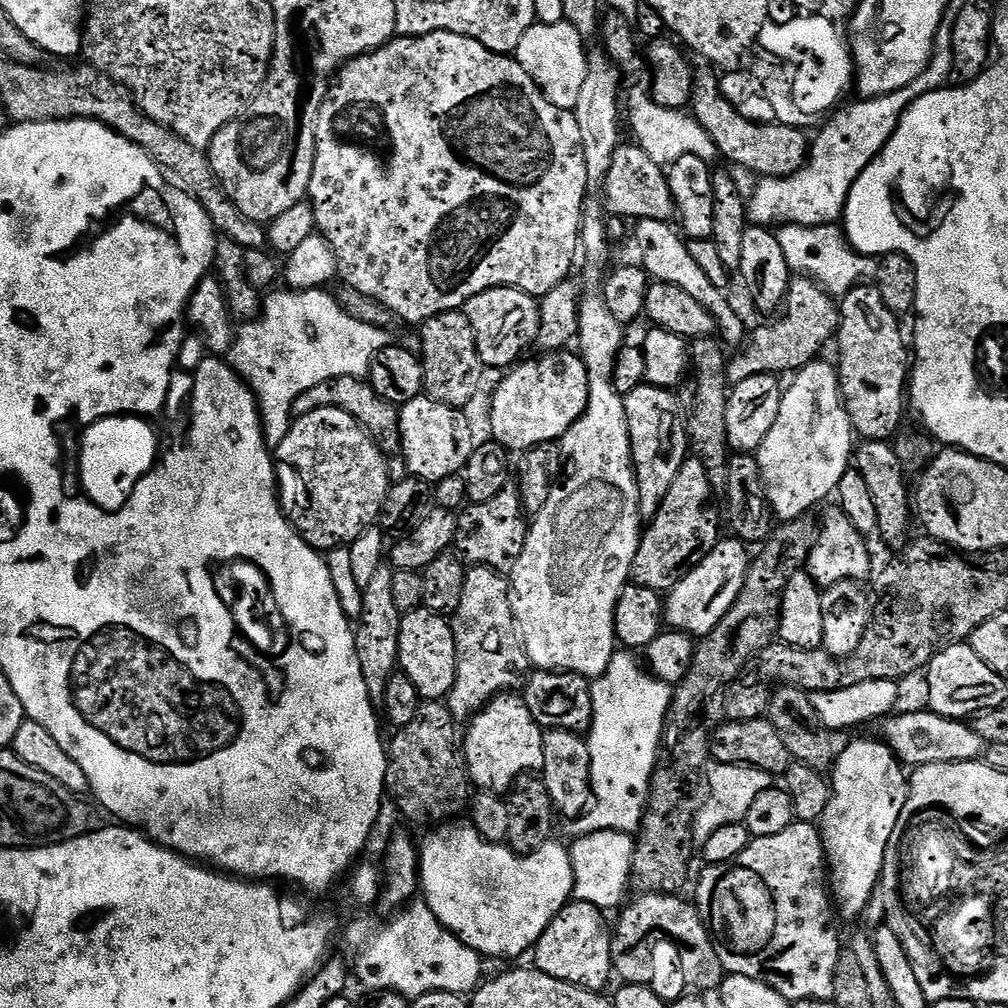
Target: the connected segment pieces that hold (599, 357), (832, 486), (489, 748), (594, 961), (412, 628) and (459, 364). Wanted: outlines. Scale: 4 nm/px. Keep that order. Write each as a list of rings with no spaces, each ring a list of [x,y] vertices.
[[[585,295],[580,302],[580,331],[578,335],[579,355],[584,361],[588,371],[588,409],[580,415],[578,422],[570,426],[570,430],[558,441],[560,449],[560,459],[562,461],[562,476],[564,481],[553,483],[550,490],[550,498],[546,498],[546,506],[535,513],[531,521],[528,537],[524,543],[522,554],[518,562],[513,566],[510,573],[510,606],[512,607],[512,617],[516,623],[516,631],[520,633],[520,642],[524,646],[531,667],[542,672],[573,672],[579,676],[595,678],[602,676],[606,666],[610,666],[612,657],[618,648],[616,631],[614,630],[614,610],[618,598],[622,594],[625,584],[629,583],[632,574],[632,563],[638,554],[638,546],[642,535],[642,517],[640,514],[640,499],[638,498],[638,486],[636,485],[636,475],[632,469],[632,447],[630,446],[630,430],[626,422],[626,410],[624,409],[624,397],[616,389],[613,377],[616,375],[616,356],[620,349],[625,347],[624,340],[625,325],[616,321],[614,314],[604,304],[603,295]]]
[[[817,358],[795,373],[792,385],[783,389],[784,397],[778,410],[778,418],[774,418],[774,426],[770,426],[770,434],[762,438],[762,446],[754,454],[758,466],[762,470],[762,482],[768,495],[768,507],[773,517],[783,522],[811,513],[815,504],[823,502],[836,491],[838,482],[842,482],[842,474],[850,467],[854,456],[854,433],[848,412],[844,408],[844,396],[840,392],[840,378],[835,367],[823,364]]]
[[[505,694],[495,696],[481,712],[477,712],[467,725],[468,733],[462,736],[464,762],[468,765],[468,779],[476,784],[481,793],[504,794],[516,783],[517,778],[525,774],[536,774],[544,766],[544,733],[545,729],[530,714],[526,702],[519,695]]]
[[[578,899],[565,904],[564,909],[552,919],[550,926],[546,926],[538,938],[534,949],[536,971],[591,992],[603,993],[608,979],[614,976],[612,934],[604,916],[601,909]]]
[[[428,608],[405,612],[400,618],[398,634],[399,671],[414,682],[421,701],[440,702],[452,691],[456,681],[456,647],[452,625],[445,617],[434,614]]]
[[[463,311],[443,312],[419,325],[420,348],[418,355],[424,365],[424,392],[431,398],[451,408],[467,409],[467,404],[476,396],[480,379],[486,369],[474,342],[470,322]]]

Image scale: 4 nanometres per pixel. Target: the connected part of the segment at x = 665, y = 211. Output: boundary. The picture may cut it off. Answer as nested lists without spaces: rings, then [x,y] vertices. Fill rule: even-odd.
[[[635,142],[621,143],[610,158],[610,170],[602,185],[602,208],[608,216],[623,216],[629,222],[638,220],[671,221],[677,215],[674,194],[668,185],[668,173]]]

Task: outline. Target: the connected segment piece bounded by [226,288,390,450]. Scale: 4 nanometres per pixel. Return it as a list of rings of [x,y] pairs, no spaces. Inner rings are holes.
[[[324,288],[307,290],[272,290],[263,297],[259,317],[249,320],[236,333],[236,341],[228,351],[226,360],[239,374],[241,380],[256,395],[256,406],[260,409],[260,422],[264,426],[264,440],[269,449],[276,449],[292,429],[292,407],[298,398],[310,386],[326,382],[330,378],[343,376],[367,377],[372,371],[372,359],[383,348],[389,347],[390,340],[383,327],[358,322],[341,306],[335,295],[331,296]]]

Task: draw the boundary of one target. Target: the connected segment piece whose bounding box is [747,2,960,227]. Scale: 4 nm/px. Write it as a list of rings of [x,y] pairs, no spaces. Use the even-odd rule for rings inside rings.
[[[949,3],[948,13],[942,18],[936,35],[936,49],[930,62],[910,86],[894,90],[885,96],[870,96],[857,99],[857,104],[849,106],[845,112],[837,111],[832,121],[811,141],[810,155],[803,168],[793,176],[766,176],[757,183],[747,201],[748,219],[756,226],[781,226],[800,224],[802,227],[818,227],[835,224],[843,217],[854,182],[874,162],[874,158],[888,145],[888,139],[894,134],[902,114],[922,94],[949,83],[952,48],[951,29],[948,27],[953,14],[960,9],[959,3]],[[837,115],[837,116],[836,116]],[[836,116],[836,117],[835,117]]]

